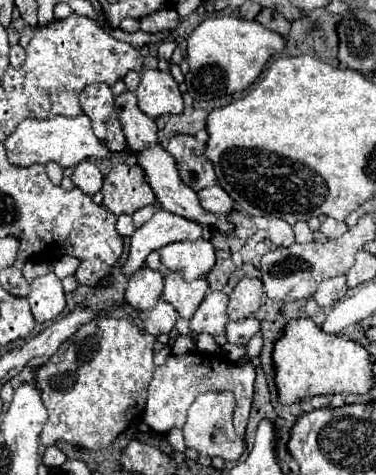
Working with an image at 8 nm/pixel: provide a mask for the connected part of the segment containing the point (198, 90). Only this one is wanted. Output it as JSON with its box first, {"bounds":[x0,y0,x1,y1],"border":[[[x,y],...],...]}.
{"bounds":[185,16,285,100],"border":[[[219,16],[203,20],[187,38],[189,72],[185,74],[187,92],[195,100],[213,100],[219,96],[243,92],[263,72],[267,60],[285,50],[285,38],[267,30],[257,20]]]}

